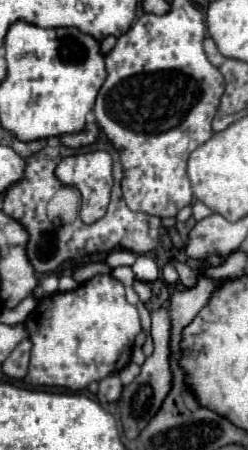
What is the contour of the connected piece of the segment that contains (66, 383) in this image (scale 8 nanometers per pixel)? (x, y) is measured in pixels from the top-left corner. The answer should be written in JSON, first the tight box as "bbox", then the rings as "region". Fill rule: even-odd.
{"bbox":[25,275,141,389],"region":[[[95,275],[67,293],[53,293],[35,307],[25,327],[33,341],[27,385],[85,389],[91,381],[101,381],[109,373],[121,371],[131,359],[135,335],[141,331],[139,311],[127,303],[125,287],[111,275]]]}

